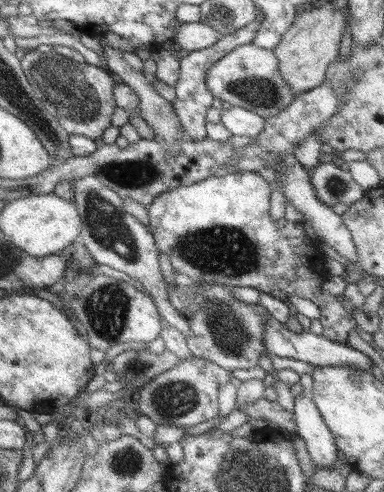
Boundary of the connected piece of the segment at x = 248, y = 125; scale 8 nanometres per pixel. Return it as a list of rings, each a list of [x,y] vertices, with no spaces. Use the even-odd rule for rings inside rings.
[[[232,106],[228,110],[222,110],[221,122],[232,135],[240,137],[257,137],[263,130],[265,119],[254,111],[248,111],[243,107]]]

